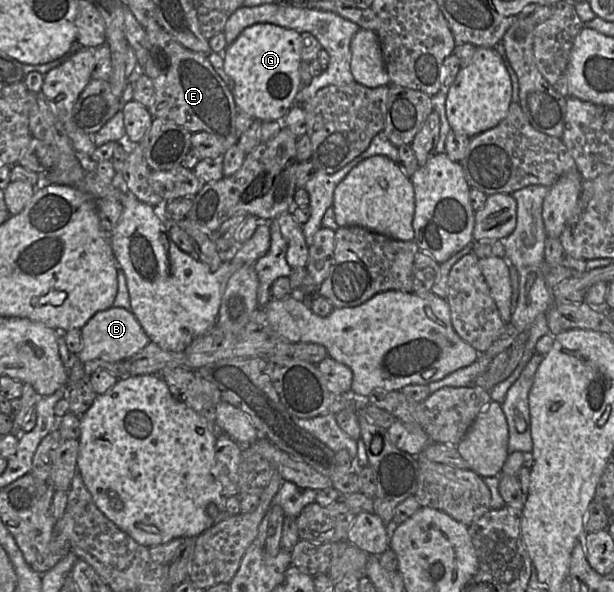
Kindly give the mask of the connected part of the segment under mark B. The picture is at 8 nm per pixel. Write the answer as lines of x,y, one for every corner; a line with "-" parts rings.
110,307
98,311
81,328
82,349
76,357
86,363
95,359
107,362
127,360
140,352
151,341
132,312
125,308

